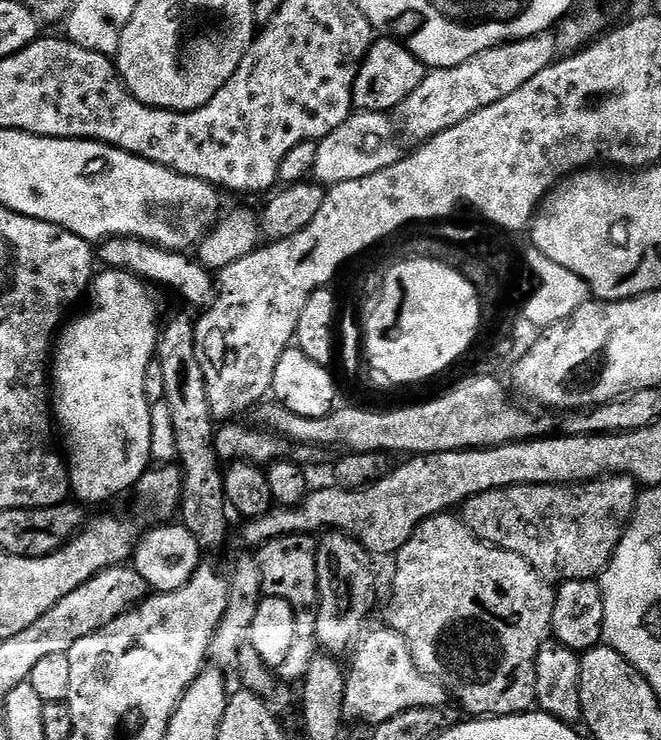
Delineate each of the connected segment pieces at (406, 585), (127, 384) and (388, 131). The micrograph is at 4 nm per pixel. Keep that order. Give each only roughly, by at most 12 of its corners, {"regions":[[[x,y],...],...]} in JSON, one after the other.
{"regions":[[[463,519],[395,553],[386,624],[469,717],[536,702],[556,597]],[[97,271],[54,340],[71,495],[100,504],[154,460],[149,285]],[[357,111],[319,141],[312,176],[331,186],[402,155],[391,115]]]}

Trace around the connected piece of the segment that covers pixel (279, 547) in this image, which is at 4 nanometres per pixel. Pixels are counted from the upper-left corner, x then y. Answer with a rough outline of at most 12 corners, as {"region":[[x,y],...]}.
{"region":[[308,534],[255,553],[264,596],[294,610],[297,641],[315,641],[318,558]]}

